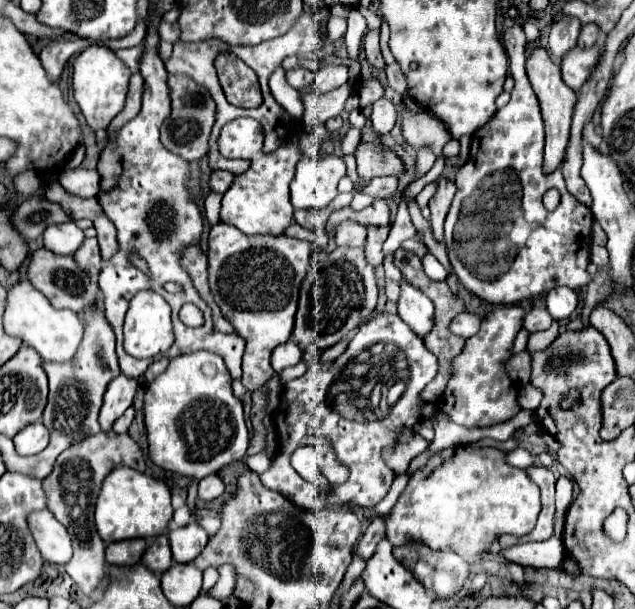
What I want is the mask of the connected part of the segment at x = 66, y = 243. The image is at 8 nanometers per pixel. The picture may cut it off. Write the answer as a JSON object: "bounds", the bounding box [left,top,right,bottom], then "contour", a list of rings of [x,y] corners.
{"bounds":[44,222,84,254],"contour":[[[76,222],[54,224],[44,230],[44,246],[56,254],[74,254],[84,242],[84,230]]]}

